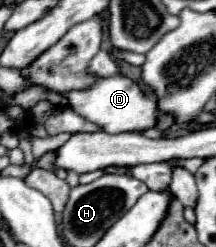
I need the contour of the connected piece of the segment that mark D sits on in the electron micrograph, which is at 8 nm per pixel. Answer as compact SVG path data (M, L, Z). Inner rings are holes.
M120 74L110 76L110 78L100 78L90 88L68 92L66 98L70 102L70 108L76 114L86 118L88 122L94 122L94 124L102 126L110 134L118 134L118 132L142 132L142 130L154 126L154 120L158 116L154 94L146 92L144 88L140 88L140 84L136 84L130 78L120 76Z

